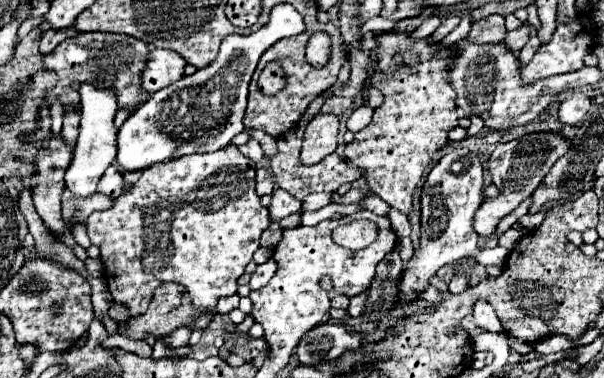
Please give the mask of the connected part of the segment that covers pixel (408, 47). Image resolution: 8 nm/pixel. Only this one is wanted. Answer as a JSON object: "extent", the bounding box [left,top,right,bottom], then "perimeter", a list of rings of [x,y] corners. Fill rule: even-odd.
{"extent":[346,34,458,214],"perimeter":[[[382,34],[376,38],[376,56],[378,66],[376,74],[370,78],[370,86],[384,92],[384,104],[374,110],[374,120],[360,132],[354,134],[354,140],[346,144],[346,160],[366,170],[366,180],[370,190],[378,194],[384,202],[400,212],[408,214],[412,208],[412,194],[422,178],[424,168],[432,160],[432,156],[448,142],[448,132],[458,126],[458,114],[454,104],[454,88],[446,82],[446,66],[450,66],[452,48],[438,50],[440,44],[432,44],[428,40],[414,42],[408,34]]]}

